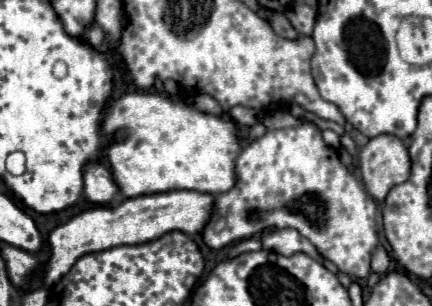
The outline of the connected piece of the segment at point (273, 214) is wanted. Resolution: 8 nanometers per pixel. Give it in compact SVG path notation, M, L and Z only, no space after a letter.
M304 120L298 126L270 130L252 140L236 160L236 174L236 186L214 196L212 216L202 230L202 240L208 248L220 250L244 238L258 238L268 228L294 228L316 246L322 258L336 264L340 272L348 274L352 280L368 278L372 256L380 246L378 202L366 192L356 174L340 162L338 152L322 140L322 132L316 124Z

